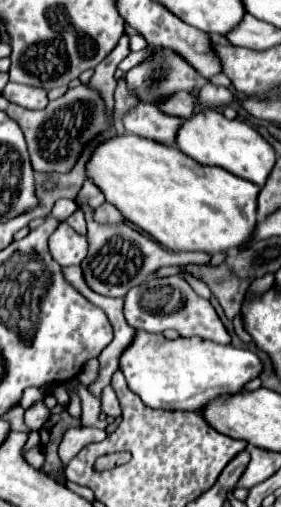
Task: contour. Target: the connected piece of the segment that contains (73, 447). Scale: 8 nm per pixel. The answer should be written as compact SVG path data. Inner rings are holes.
M80 426L80 428L70 428L66 430L62 444L60 444L60 460L62 460L62 472L60 478L64 478L64 468L68 466L68 460L72 460L86 444L90 442L100 442L106 438L105 430L90 428L90 426Z

